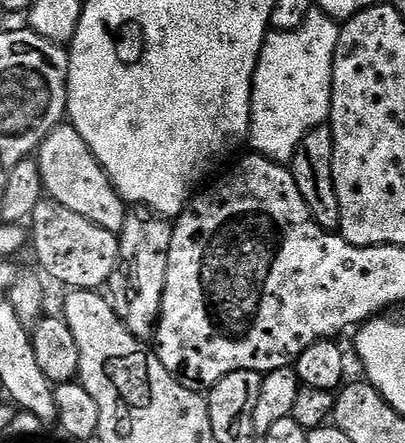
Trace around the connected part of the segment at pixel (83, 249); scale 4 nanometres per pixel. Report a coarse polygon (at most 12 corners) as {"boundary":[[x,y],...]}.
{"boundary":[[44,197],[30,247],[56,283],[111,284],[120,237]]}

